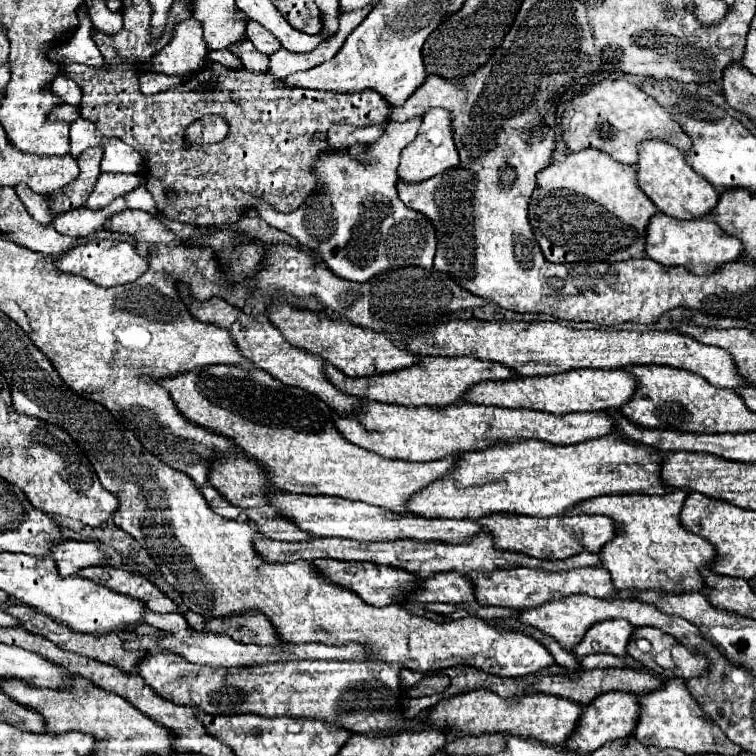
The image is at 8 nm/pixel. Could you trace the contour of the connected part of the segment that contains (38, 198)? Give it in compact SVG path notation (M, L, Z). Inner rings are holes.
M24 185L18 187L16 193L20 195L20 201L26 205L28 213L30 213L38 223L42 223L42 225L50 225L50 223L54 221L56 213L50 209L50 205L48 205L48 201L46 201L44 195L38 195L38 193L30 191L30 189L24 187Z

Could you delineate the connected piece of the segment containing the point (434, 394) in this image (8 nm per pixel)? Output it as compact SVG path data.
M422 357L420 363L416 363L412 369L400 369L396 373L384 373L376 377L346 377L342 371L338 371L334 365L326 363L326 377L344 393L350 393L360 399L368 401L384 401L384 403L398 403L404 407L444 407L444 405L454 405L458 403L470 389L472 385L478 385L482 381L508 381L508 379L518 379L520 375L494 361L480 361L474 357Z

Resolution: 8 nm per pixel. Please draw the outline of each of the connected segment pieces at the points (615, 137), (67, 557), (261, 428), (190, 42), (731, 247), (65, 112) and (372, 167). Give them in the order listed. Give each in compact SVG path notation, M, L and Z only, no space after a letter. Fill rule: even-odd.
M620 79L620 81L602 81L590 87L586 93L576 95L564 111L564 141L572 151L580 149L600 149L612 159L628 165L638 163L638 145L648 139L660 139L670 145L676 145L682 153L692 149L690 135L672 119L672 115L656 103L640 87Z
M64 541L52 547L52 557L60 569L60 575L70 577L76 575L84 567L106 565L106 551L98 543L84 541Z
M216 365L204 371L178 375L174 379L162 379L160 385L170 391L176 407L182 411L184 417L188 417L194 423L200 423L202 427L210 427L212 431L232 437L250 457L254 457L268 471L274 487L288 493L342 497L350 501L364 501L370 505L378 505L394 513L406 513L408 501L412 499L414 493L422 491L436 479L442 479L458 463L456 455L450 455L438 461L428 461L428 463L396 461L396 459L380 457L358 445L352 445L334 427L334 419L330 417L332 411L324 401L320 401L316 395L306 393L304 389L296 389L296 387L288 387L280 383L278 379L274 379L262 369L244 371L240 367Z
M192 17L176 25L172 41L154 57L150 71L166 75L196 73L206 63L206 55L208 45L204 41L202 23L196 23L196 19Z
M660 213L660 215L654 215L648 223L646 253L650 259L666 267L686 267L692 275L708 275L720 269L722 265L736 261L744 253L744 247L740 239L724 233L710 219L682 221L682 219L674 219L670 215Z
M58 105L58 107L54 107L54 109L50 111L50 115L48 115L48 119L66 121L66 123L70 123L74 117L76 117L76 109L70 107L70 105Z
M421 117L404 123L388 123L384 135L370 145L368 163L356 163L350 155L320 157L316 163L320 191L300 209L290 213L288 235L318 253L336 277L366 283L372 277L398 267L432 269L436 255L436 229L426 215L406 207L396 193L400 153L416 139L421 123Z

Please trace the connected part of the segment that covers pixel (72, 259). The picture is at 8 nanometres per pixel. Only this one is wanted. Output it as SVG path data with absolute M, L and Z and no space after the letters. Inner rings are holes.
M90 241L82 243L76 249L68 251L62 259L56 261L56 267L62 267L66 273L74 273L80 277L88 277L100 287L114 287L114 285L126 285L136 281L142 273L148 269L148 257L138 253L138 247L134 243L126 241Z

